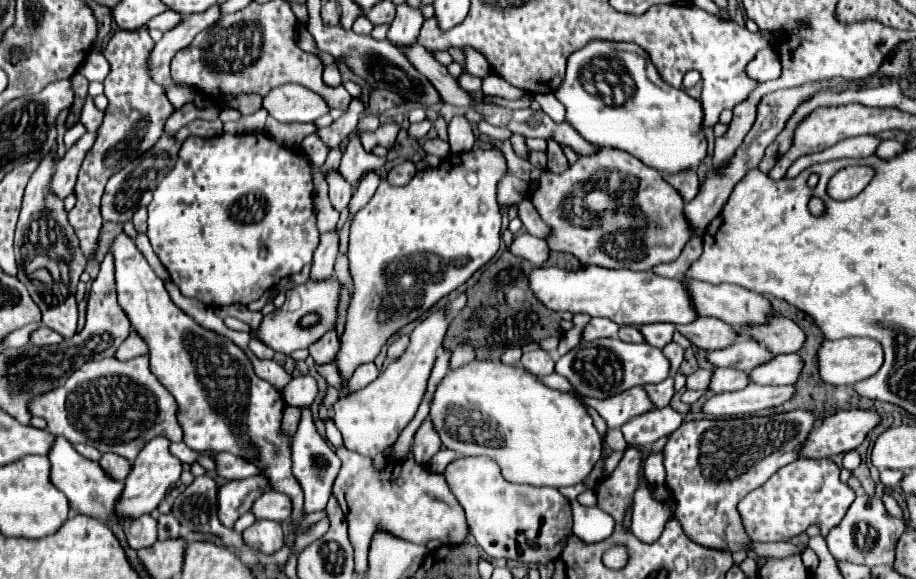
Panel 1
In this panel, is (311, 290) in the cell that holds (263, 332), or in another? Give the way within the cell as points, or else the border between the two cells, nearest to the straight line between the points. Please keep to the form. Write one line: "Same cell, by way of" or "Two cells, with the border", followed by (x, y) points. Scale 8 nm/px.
Same cell, by way of (301, 312)

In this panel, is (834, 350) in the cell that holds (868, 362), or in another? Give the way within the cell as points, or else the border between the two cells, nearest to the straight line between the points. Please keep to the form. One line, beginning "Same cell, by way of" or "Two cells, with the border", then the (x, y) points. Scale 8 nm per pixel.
Same cell, by way of (851, 356)

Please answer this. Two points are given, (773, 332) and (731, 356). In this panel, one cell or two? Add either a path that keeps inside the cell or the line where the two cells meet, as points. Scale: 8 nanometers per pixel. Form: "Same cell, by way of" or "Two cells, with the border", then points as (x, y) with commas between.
Two cells, with the border (739, 336), (752, 336), (754, 339), (756, 339), (757, 342), (760, 342), (762, 343), (762, 345), (765, 345), (775, 356)

